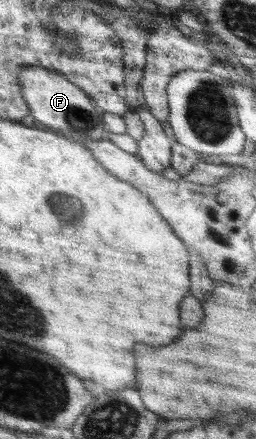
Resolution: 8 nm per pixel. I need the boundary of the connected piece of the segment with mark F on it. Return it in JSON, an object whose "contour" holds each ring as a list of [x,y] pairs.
{"contour":[[[25,67],[18,75],[23,99],[28,105],[31,117],[35,117],[45,127],[51,127],[70,140],[84,143],[104,138],[102,112],[79,87],[54,70],[41,67]]]}

